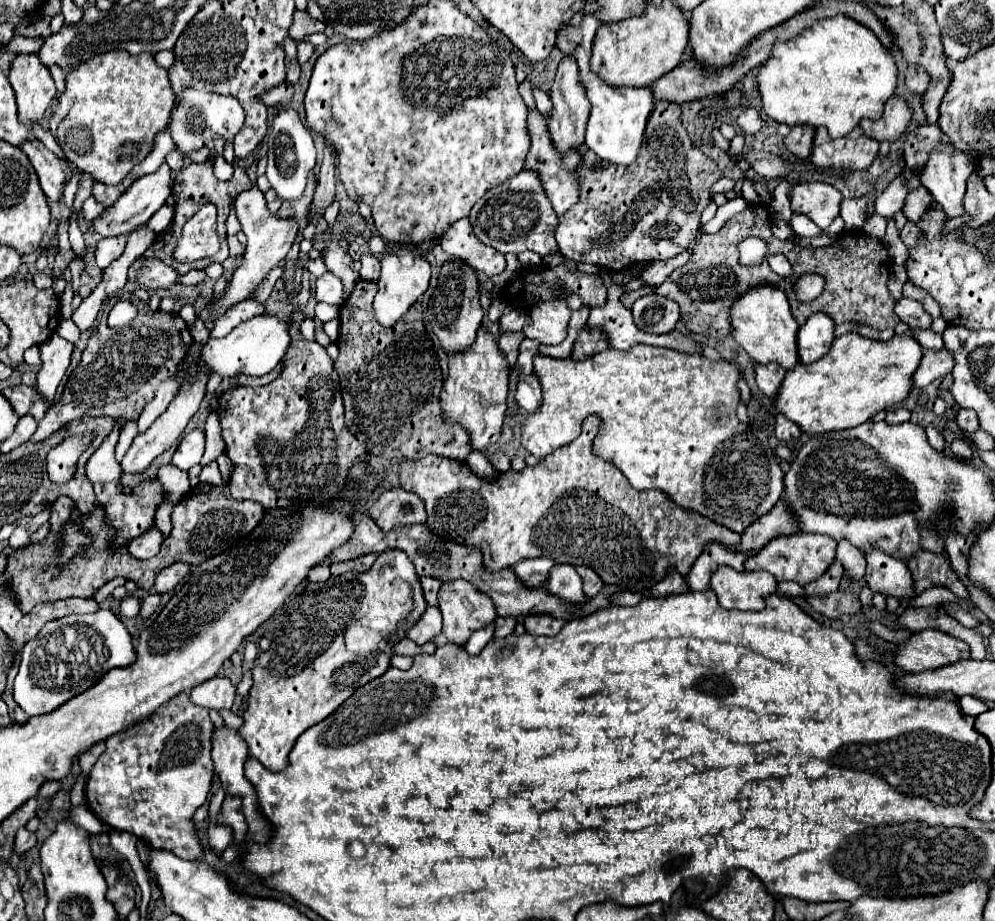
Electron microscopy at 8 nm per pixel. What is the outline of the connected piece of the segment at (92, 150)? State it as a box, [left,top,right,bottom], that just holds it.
[50,51,176,185]

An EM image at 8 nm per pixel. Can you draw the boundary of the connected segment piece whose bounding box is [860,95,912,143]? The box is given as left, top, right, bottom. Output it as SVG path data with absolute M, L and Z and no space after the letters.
M898 95L890 97L886 107L884 107L884 115L878 121L862 121L860 129L876 139L876 141L888 141L894 143L900 135L904 135L908 131L908 125L912 121L910 109L906 105L906 101Z

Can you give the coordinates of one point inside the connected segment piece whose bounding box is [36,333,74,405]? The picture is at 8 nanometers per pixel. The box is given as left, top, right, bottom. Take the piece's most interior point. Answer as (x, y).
(56, 352)

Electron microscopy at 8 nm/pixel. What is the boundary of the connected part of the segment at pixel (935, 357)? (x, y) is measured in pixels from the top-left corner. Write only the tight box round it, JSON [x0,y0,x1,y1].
[914,347,954,387]

